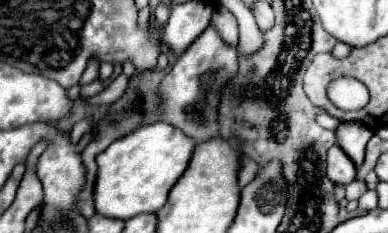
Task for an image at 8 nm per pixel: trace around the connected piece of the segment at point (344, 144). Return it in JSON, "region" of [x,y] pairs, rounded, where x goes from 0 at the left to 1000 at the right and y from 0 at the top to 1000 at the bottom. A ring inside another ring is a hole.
{"region":[[[897,519],[897,528],[881,528],[861,571],[866,571],[866,588],[871,588],[876,639],[892,648],[892,665],[912,691],[918,717],[928,717],[933,691],[938,691],[943,614],[954,605],[959,562],[943,554],[943,545],[938,545],[933,528],[923,528],[923,519]]]}

